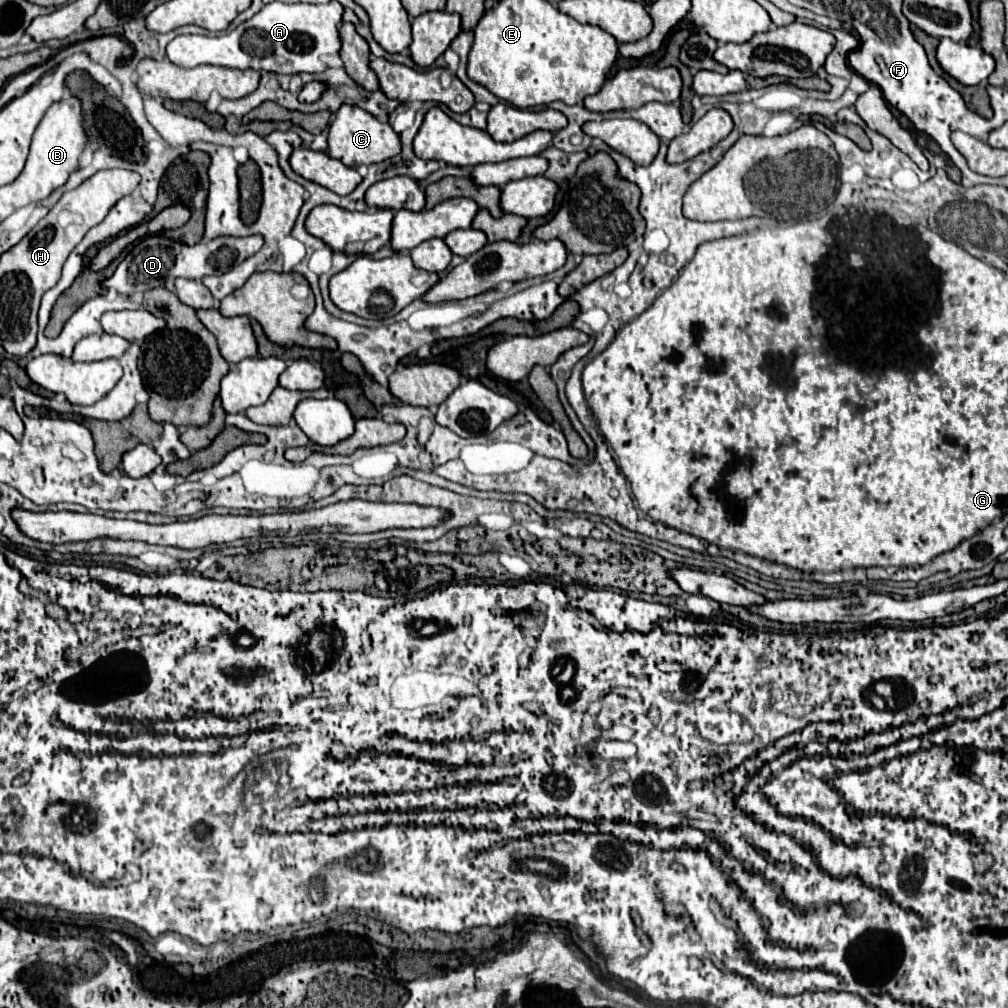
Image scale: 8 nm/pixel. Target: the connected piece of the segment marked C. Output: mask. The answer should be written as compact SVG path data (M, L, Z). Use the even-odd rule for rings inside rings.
M341 104L341 108L333 114L327 142L329 142L329 148L327 148L329 158L343 162L349 168L383 162L401 152L399 136L393 132L393 128L387 122L379 122L369 112L361 110L359 106L349 106L349 104Z

